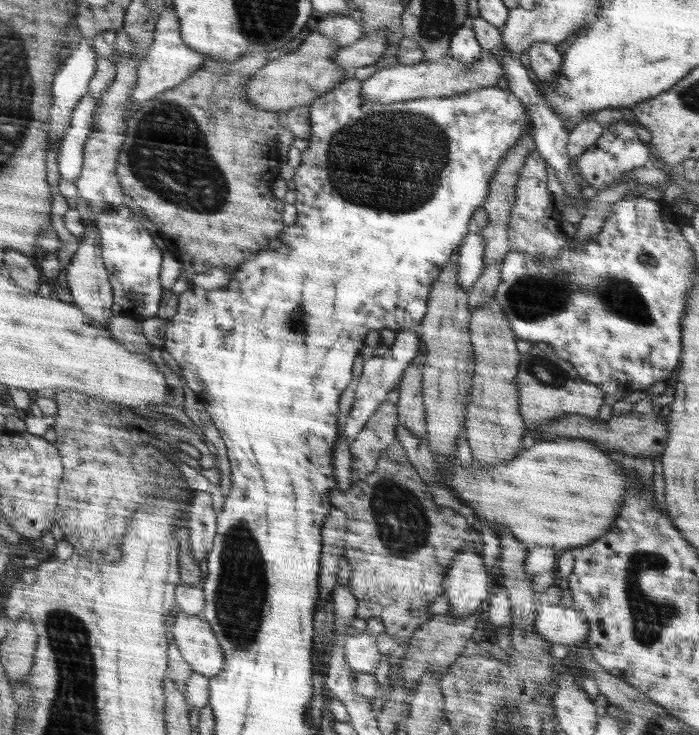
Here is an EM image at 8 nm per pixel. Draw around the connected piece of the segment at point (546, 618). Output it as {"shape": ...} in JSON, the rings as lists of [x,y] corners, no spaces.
{"shape":[[[542,601],[535,614],[535,631],[554,644],[574,645],[584,642],[589,633],[586,617],[573,606]]]}

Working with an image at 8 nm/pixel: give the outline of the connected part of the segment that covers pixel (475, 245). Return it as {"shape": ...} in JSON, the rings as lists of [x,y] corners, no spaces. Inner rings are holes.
{"shape":[[[468,233],[460,245],[459,253],[459,284],[468,292],[471,286],[478,280],[482,274],[483,254],[485,251],[486,241],[480,233]]]}

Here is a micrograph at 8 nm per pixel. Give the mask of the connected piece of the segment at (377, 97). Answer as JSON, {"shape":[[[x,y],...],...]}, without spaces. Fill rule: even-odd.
{"shape":[[[448,54],[434,62],[423,61],[416,65],[397,64],[380,68],[363,82],[364,98],[370,102],[391,103],[413,101],[416,98],[446,98],[466,94],[477,88],[494,86],[504,78],[505,68],[492,54],[481,57],[476,64],[464,65]]]}

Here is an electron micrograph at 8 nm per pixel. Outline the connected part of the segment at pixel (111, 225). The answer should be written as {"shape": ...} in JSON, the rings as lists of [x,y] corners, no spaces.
{"shape":[[[126,207],[105,210],[96,220],[101,236],[101,254],[109,274],[110,283],[115,287],[113,316],[144,320],[153,317],[160,308],[160,271],[162,252],[152,242],[148,230],[142,228],[138,216],[134,218]]]}

